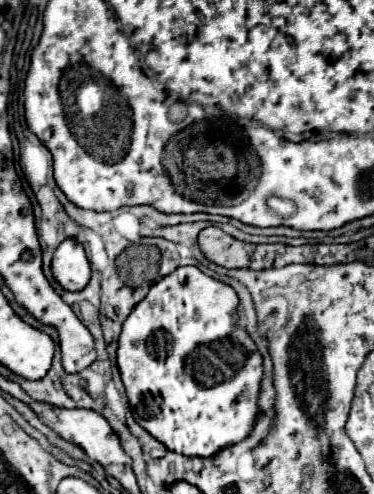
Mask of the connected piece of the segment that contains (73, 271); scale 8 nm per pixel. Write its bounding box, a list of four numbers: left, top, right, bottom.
[52,238,90,290]

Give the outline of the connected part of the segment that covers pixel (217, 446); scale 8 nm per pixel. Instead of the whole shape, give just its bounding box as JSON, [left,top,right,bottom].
[118,266,262,458]

